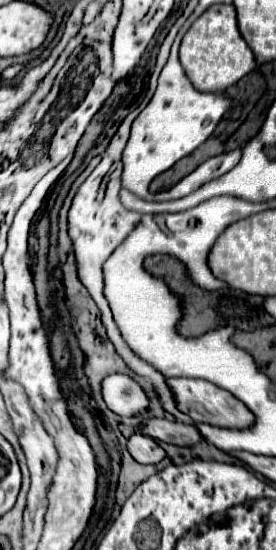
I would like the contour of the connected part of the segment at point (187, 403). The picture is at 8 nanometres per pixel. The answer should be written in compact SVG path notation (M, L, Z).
M166 378L166 384L172 392L172 398L176 402L176 408L184 414L188 414L194 422L204 422L210 426L220 428L246 428L254 422L252 412L236 400L230 392L214 386L208 380L192 380L192 378Z

